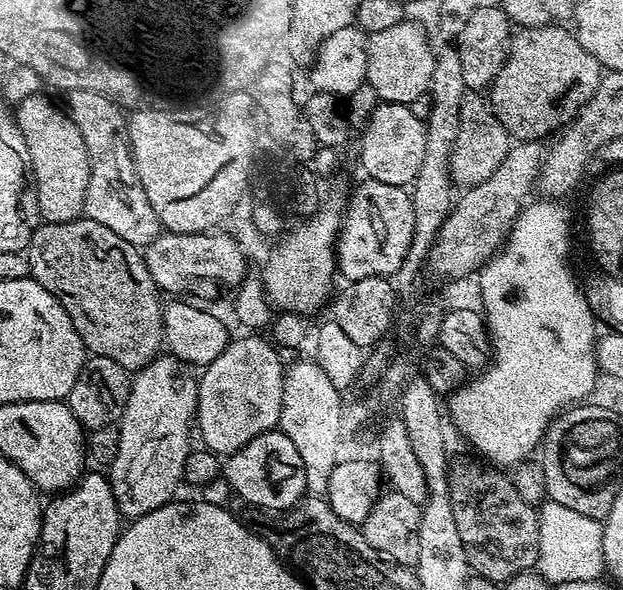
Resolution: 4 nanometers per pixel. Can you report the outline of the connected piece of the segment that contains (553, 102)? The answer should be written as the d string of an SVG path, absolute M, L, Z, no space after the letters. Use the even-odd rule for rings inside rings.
M555 22L542 24L536 28L519 28L512 35L505 62L495 76L495 81L491 83L489 89L491 111L516 141L542 141L543 136L549 135L550 132L558 133L566 128L597 90L601 77L601 66L597 58L593 58L593 54L589 54L589 50L581 46L574 31L567 29L566 32L563 28L566 27Z

